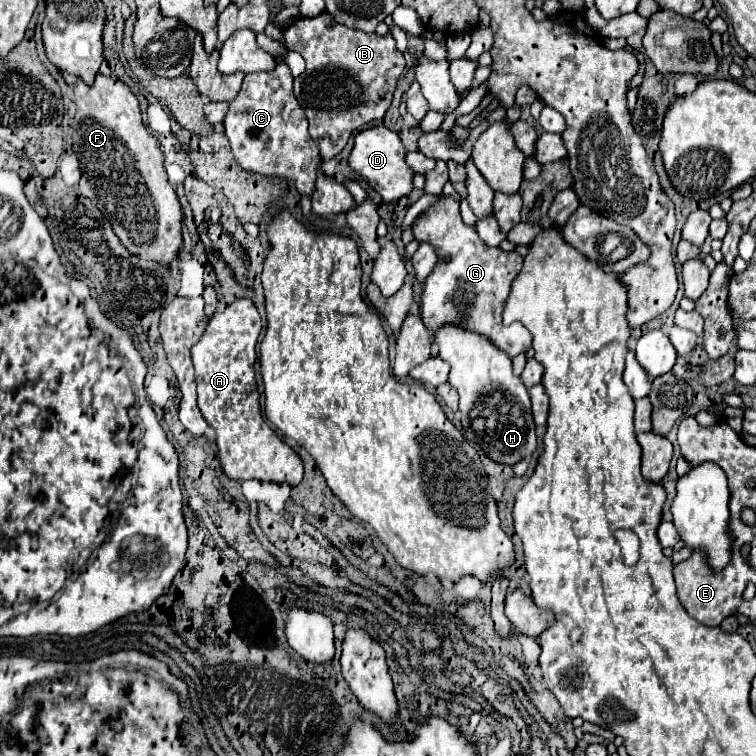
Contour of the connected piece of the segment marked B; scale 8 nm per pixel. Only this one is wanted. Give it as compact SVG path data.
M320 13L316 17L296 19L284 29L284 43L290 51L298 51L306 59L306 71L294 79L294 93L306 111L310 123L310 137L318 143L322 161L336 157L348 143L350 135L376 119L382 119L392 103L392 93L396 81L404 71L404 55L396 49L394 37L378 33L360 33L358 29L348 29L330 17L330 13Z

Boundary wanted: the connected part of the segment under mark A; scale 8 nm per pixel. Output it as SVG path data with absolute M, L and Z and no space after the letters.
M236 299L224 311L216 311L210 323L192 347L192 363L196 369L198 407L216 431L218 459L222 471L236 481L260 479L274 483L298 485L302 481L302 459L298 453L276 435L262 419L260 395L254 377L256 341L262 329L256 305L250 299Z

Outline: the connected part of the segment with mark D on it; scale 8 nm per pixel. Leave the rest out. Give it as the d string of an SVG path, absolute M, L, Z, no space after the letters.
M378 125L378 127L370 127L366 131L360 131L354 139L354 149L352 149L352 155L348 159L348 165L350 169L354 169L356 173L360 173L370 187L374 187L382 199L386 203L390 201L396 201L400 197L406 197L410 195L412 191L412 177L414 177L414 171L412 167L408 167L406 163L406 149L404 149L404 143L402 139L398 137L398 133L390 131L388 127L384 125Z

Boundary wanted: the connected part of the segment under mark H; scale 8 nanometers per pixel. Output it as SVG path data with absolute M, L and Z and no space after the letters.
M442 325L434 333L440 357L450 363L448 383L460 395L462 429L466 439L486 451L486 455L504 465L514 465L536 449L534 419L530 411L528 389L520 377L512 375L512 359L496 345L470 329Z

